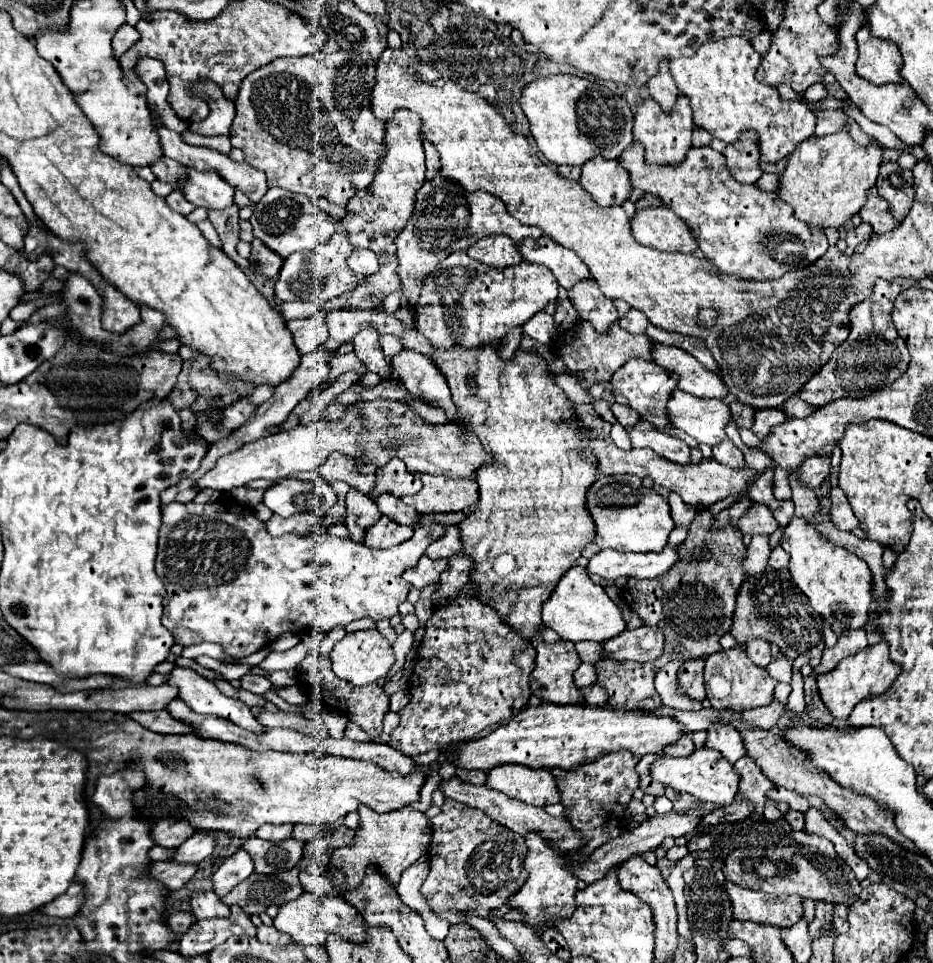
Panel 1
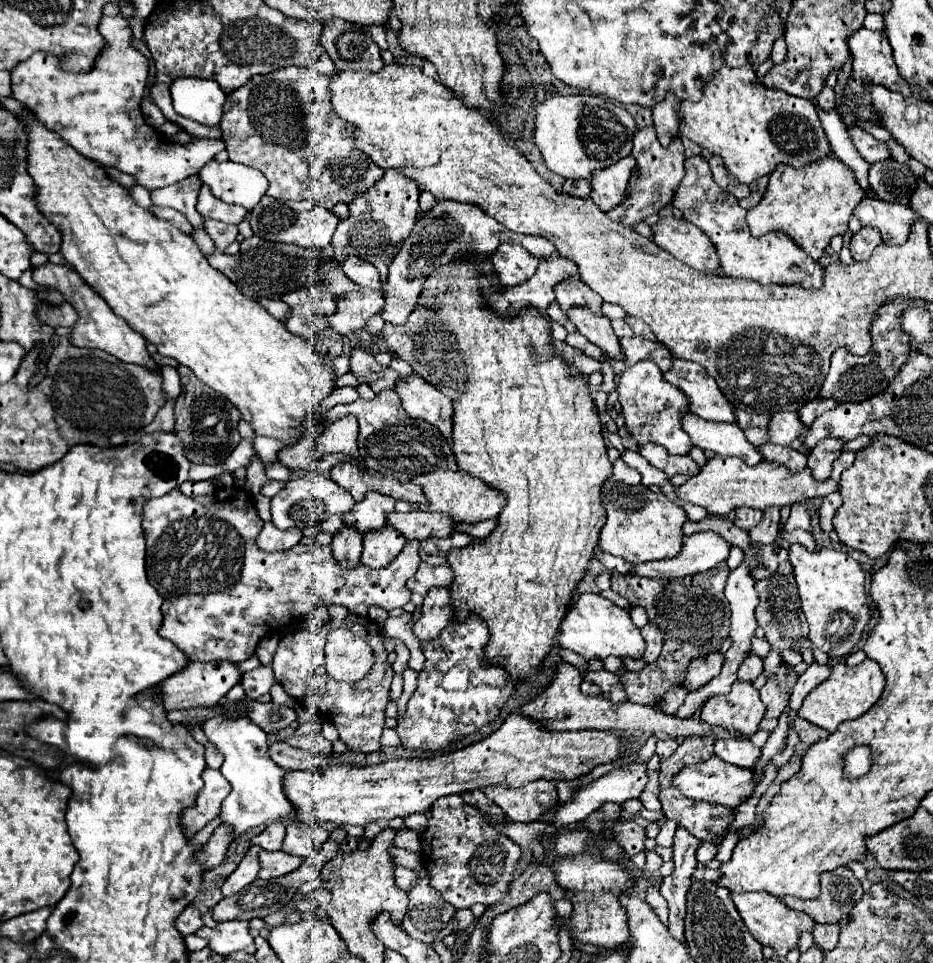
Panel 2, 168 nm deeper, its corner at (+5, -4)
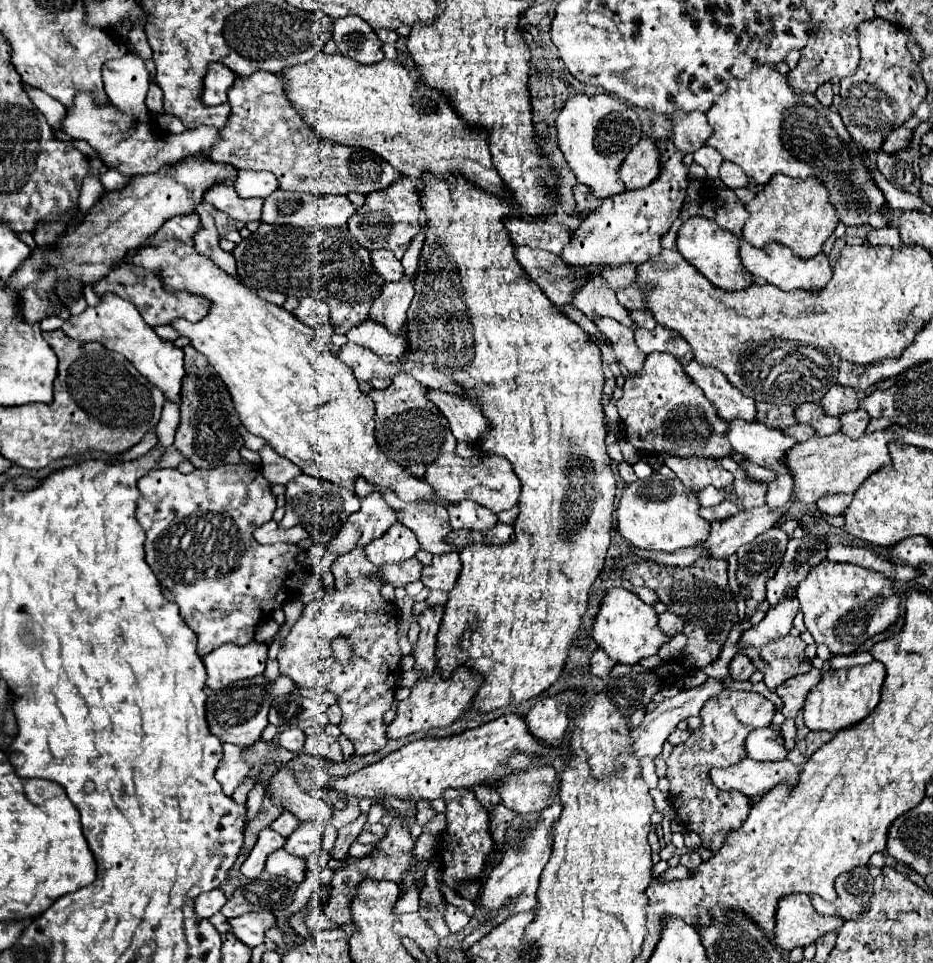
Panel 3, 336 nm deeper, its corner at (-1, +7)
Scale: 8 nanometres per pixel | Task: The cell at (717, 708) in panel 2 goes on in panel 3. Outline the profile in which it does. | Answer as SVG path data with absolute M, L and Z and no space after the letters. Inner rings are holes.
M721 691L703 705L699 717L701 727L691 733L685 745L673 747L667 759L667 779L671 781L669 799L679 815L679 821L701 837L701 845L709 851L717 851L727 833L735 831L747 819L751 809L750 799L737 791L721 791L711 779L709 771L715 767L729 767L747 755L745 739L753 729L769 727L777 707L759 693L751 691Z

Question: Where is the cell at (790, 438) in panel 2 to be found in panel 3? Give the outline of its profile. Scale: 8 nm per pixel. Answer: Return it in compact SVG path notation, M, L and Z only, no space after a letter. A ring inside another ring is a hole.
M799 405L795 409L795 417L799 423L811 423L817 429L817 435L833 435L841 429L839 417L827 415L819 405Z

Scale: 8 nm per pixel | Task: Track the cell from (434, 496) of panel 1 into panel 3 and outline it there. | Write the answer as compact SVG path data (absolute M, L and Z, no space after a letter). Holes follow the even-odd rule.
M455 453L439 455L433 463L427 465L425 481L431 487L435 487L435 491L447 501L471 499L471 501L481 503L483 507L491 509L493 513L501 513L505 509L515 507L519 501L519 493L521 493L521 483L517 479L517 475L513 473L511 463L505 457L497 457L491 453L485 453L483 461L481 459L479 461L463 459Z

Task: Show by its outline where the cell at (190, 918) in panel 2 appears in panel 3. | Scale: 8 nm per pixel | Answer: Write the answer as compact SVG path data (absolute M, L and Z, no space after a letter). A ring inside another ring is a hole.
M221 889L207 891L207 893L201 893L195 899L195 911L201 917L213 917L225 905L225 901L227 901L227 897L225 897L225 893Z

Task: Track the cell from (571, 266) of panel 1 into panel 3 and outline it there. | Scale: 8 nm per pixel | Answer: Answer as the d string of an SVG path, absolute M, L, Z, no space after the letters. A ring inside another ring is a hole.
M601 275L591 277L591 281L583 289L579 289L573 305L577 309L581 309L589 319L611 317L611 319L619 321L621 325L625 325L629 329L635 329L635 323L631 319L629 309L625 309L617 301L615 291L609 287L609 283Z

